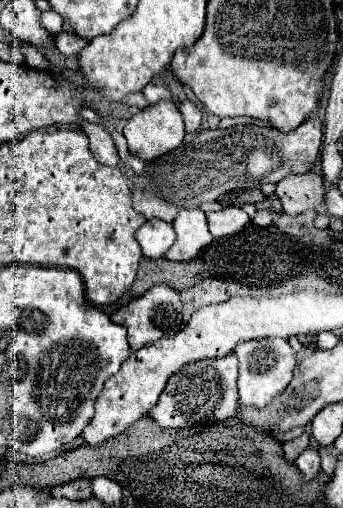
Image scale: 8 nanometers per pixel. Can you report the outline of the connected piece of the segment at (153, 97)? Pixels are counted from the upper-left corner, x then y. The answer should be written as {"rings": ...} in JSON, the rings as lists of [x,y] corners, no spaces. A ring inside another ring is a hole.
{"rings":[[[146,85],[146,89],[142,91],[144,95],[146,95],[146,99],[148,99],[148,103],[158,103],[160,99],[170,99],[172,101],[172,93],[166,89],[166,87],[162,87],[162,85]]]}

